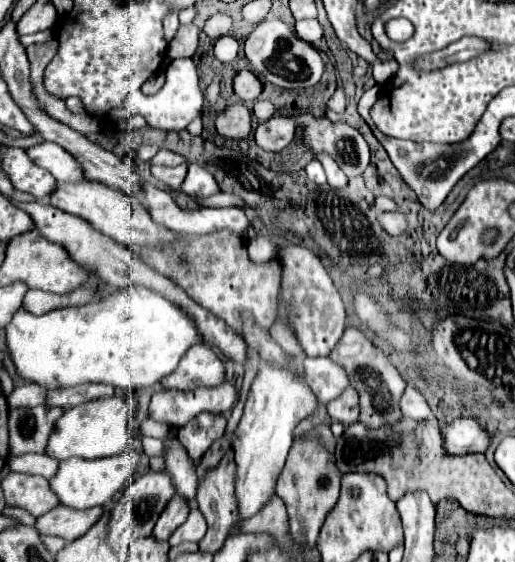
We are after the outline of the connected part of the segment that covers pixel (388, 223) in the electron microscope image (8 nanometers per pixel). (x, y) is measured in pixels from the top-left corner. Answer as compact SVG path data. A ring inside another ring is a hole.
M399 211L381 213L381 215L379 215L379 223L381 223L381 227L383 227L389 235L393 235L393 237L397 237L397 235L401 235L401 233L405 231L405 215L399 213Z

